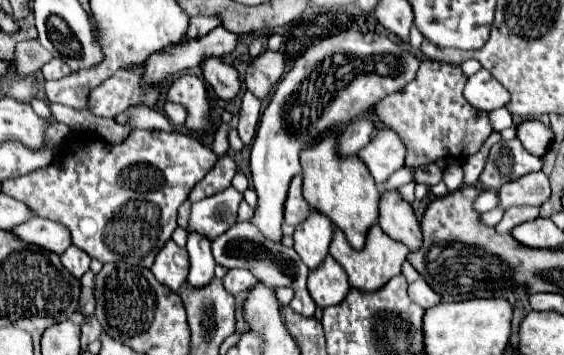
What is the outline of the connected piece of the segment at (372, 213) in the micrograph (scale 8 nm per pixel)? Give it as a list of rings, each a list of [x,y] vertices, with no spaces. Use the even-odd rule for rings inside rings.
[[[327,136],[325,140],[321,140],[321,144],[315,144],[313,148],[307,148],[301,152],[305,200],[313,210],[327,216],[345,234],[347,242],[355,250],[363,250],[367,232],[379,218],[381,192],[377,190],[375,180],[371,180],[371,174],[367,172],[367,168],[363,168],[361,160],[357,156],[349,156],[349,158],[337,156],[335,144],[337,144],[337,138]]]

